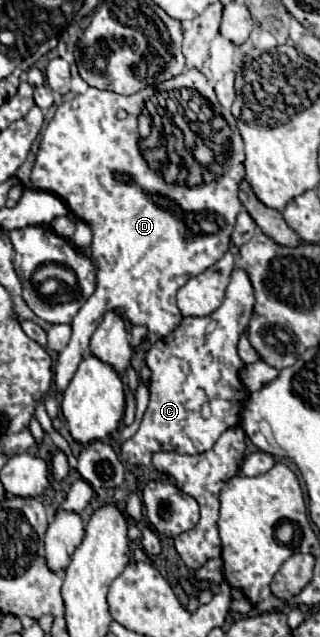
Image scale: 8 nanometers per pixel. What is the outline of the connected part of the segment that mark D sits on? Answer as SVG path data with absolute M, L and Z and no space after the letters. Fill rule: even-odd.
M89 88L85 94L75 96L73 100L63 102L57 110L53 120L41 134L37 158L31 170L31 186L37 190L51 192L67 202L67 208L85 224L91 226L93 244L91 244L91 258L97 266L97 290L95 294L81 306L77 316L73 318L73 334L67 348L59 354L55 364L55 388L63 392L71 382L71 376L77 372L81 360L89 354L89 340L107 310L123 310L127 320L135 326L145 326L147 336L139 344L141 352L147 352L157 340L165 338L173 332L181 322L181 310L177 308L175 294L177 290L199 272L205 272L211 264L215 264L231 246L231 232L235 226L237 214L243 210L239 202L239 184L245 180L244 142L239 132L234 130L229 138L230 157L223 166L224 171L217 181L203 183L193 187L183 184L165 182L157 170L149 168L147 160L139 148L139 130L137 118L145 108L145 100L153 96L153 88L145 88L143 92L131 96L119 96L109 90ZM197 216L211 218L217 226L215 232L193 232L185 220L197 220Z

